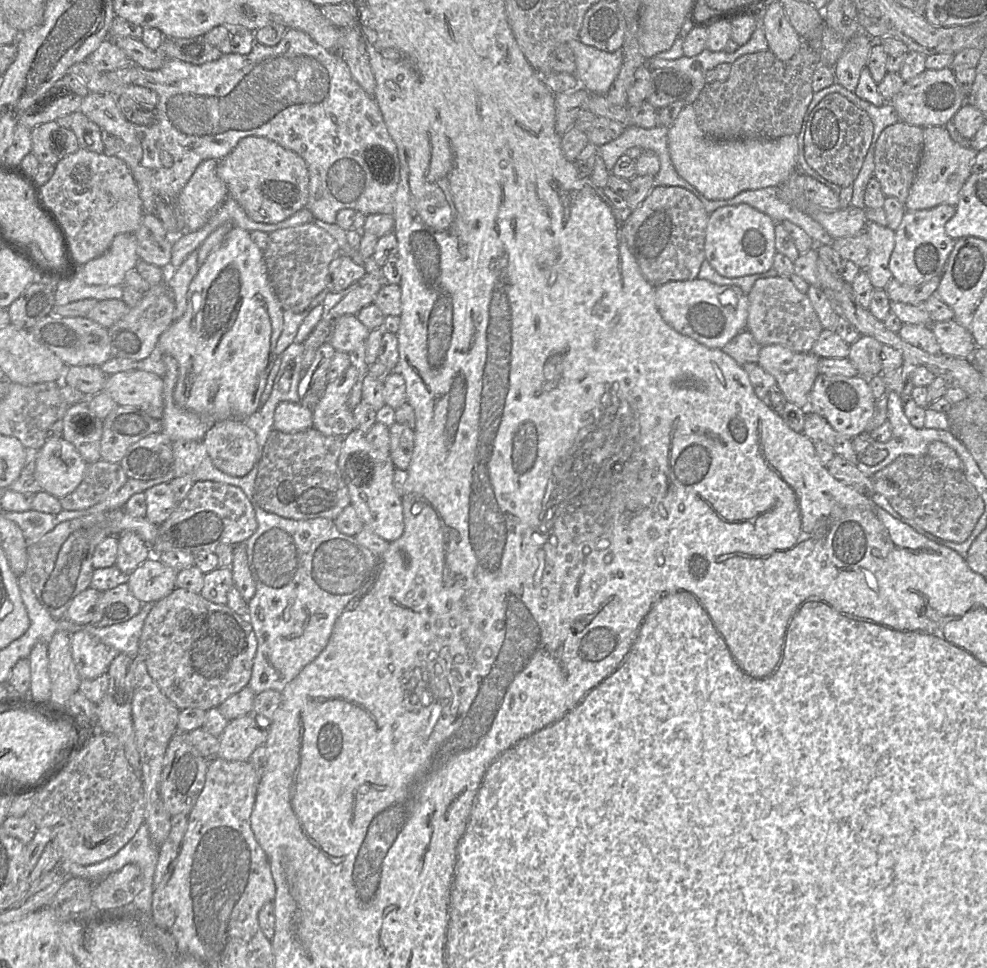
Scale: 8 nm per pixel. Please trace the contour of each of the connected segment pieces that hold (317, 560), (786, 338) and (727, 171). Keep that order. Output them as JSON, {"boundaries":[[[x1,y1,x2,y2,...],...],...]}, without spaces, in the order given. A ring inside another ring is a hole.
{"boundaries":[[[258,464,244,476,220,476,203,481,220,482,239,487,251,502,258,527,245,542,248,566,256,584,253,597,247,602,247,619,257,638,250,681,247,685,255,695,265,690,281,692,300,671,312,662,326,647,336,620,348,603,364,592,377,575,379,557,353,536,338,531,333,520,314,518,294,520,262,509,254,497]],[[776,276,758,279,747,295,748,317,745,330,749,331,761,346,781,345,797,353,808,353,823,327,807,294,794,286,790,278]],[[693,105,685,106,668,129,668,147,676,172,710,200,728,200,747,191,780,186,789,176,798,171,798,140,796,135,777,139,714,139,707,136,698,126]]]}

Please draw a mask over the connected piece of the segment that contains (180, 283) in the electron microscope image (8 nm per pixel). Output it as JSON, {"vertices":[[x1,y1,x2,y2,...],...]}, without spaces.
{"vertices":[[198,249,192,251,177,267,173,275,169,275,169,280,165,281,170,286,174,296,173,321,179,319,186,311,189,285,199,269,197,262]]}

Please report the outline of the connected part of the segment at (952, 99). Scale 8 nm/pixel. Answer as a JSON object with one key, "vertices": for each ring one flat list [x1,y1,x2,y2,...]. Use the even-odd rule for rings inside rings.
{"vertices":[[952,68,940,70,926,69,921,74,906,81,901,90,890,103,896,110,900,121,913,126,945,126,953,119,962,105,967,101,967,95,958,85]]}

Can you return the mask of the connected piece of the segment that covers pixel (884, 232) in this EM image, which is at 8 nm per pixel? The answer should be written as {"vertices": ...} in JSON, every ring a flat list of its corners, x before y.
{"vertices":[[868,221,864,232,869,238,869,262,865,270,874,289,886,288,893,275,889,261,895,246,895,231]]}

